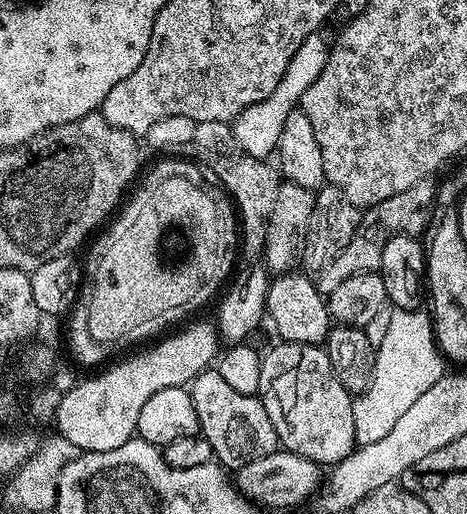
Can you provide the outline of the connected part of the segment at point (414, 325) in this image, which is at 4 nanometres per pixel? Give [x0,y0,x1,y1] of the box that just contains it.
[362,307,445,430]

